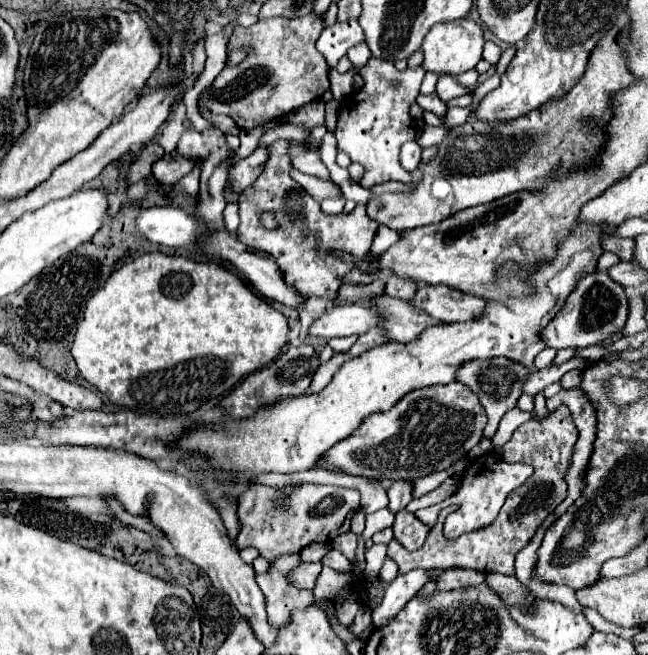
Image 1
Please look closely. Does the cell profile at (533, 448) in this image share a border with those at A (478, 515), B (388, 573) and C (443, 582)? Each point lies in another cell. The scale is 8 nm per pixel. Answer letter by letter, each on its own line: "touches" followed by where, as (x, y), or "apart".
A: touches (499, 509)
B: touches (395, 562)
C: touches (467, 569)

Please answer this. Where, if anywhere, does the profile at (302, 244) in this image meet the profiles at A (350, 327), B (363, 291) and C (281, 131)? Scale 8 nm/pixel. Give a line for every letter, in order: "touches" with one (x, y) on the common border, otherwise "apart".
A: touches (313, 323)
B: touches (337, 293)
C: touches (279, 139)

